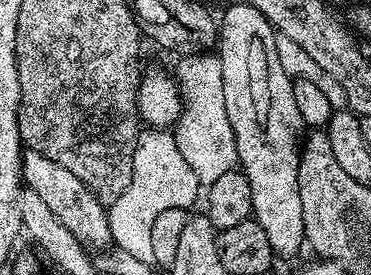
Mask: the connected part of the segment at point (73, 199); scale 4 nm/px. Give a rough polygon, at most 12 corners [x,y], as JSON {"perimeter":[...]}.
{"perimeter":[[23,150],[22,182],[83,247],[111,242],[107,208],[80,177]]}

